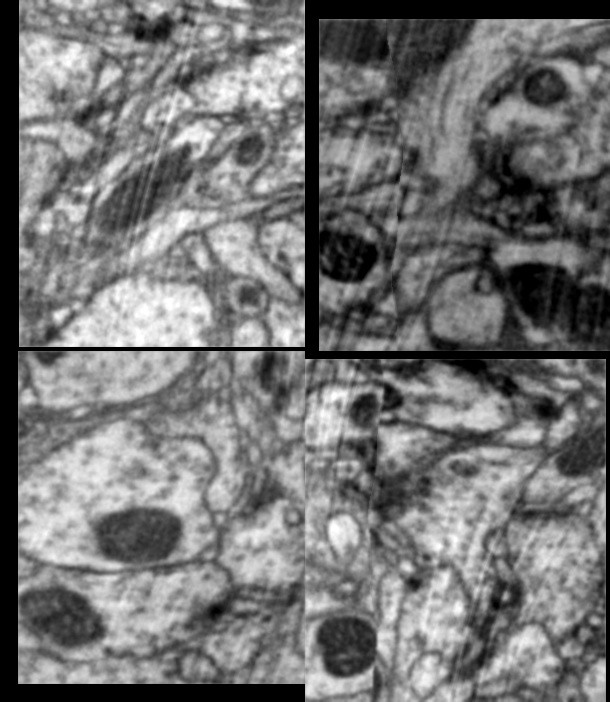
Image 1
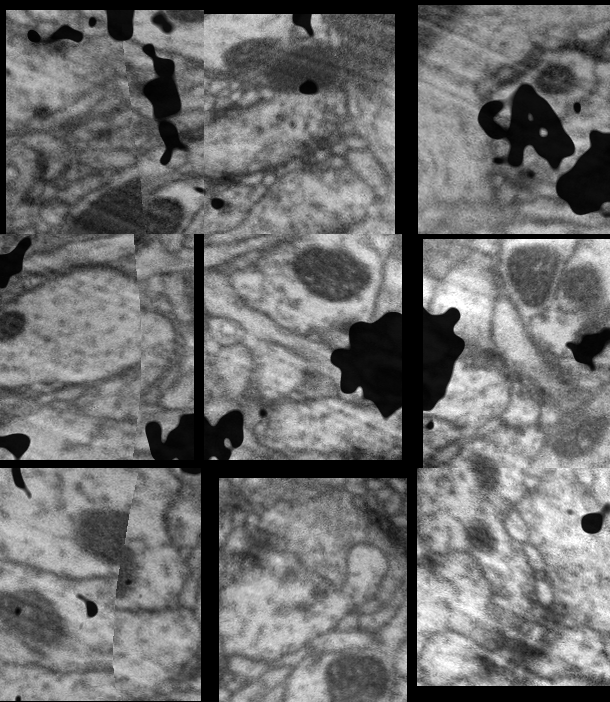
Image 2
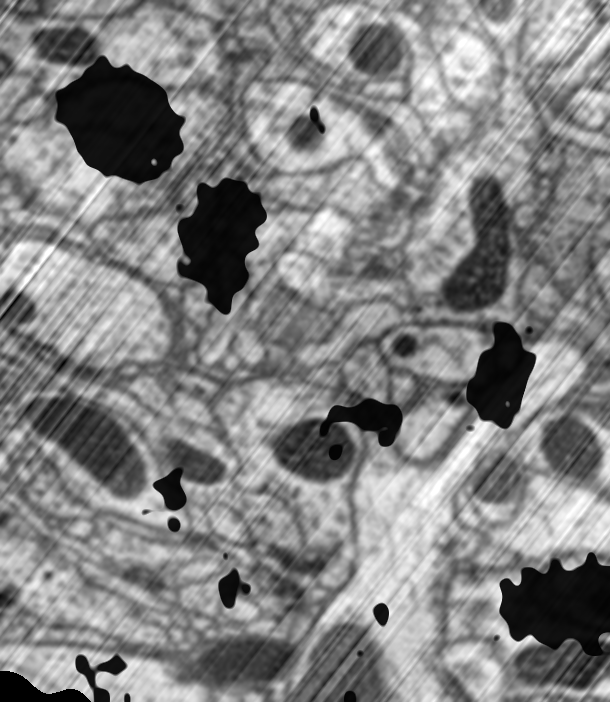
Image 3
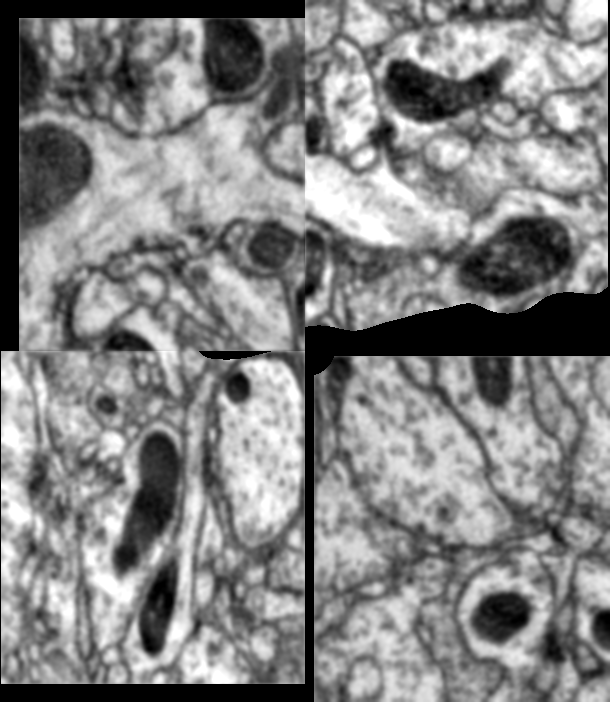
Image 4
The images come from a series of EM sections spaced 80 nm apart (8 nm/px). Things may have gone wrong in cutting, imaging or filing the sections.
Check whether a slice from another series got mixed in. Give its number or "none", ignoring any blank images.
none

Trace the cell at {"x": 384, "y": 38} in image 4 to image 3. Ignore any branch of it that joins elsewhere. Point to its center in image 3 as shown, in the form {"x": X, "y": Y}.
{"x": 373, "y": 319}

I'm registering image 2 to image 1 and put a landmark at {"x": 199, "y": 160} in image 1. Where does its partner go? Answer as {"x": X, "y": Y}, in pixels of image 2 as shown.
{"x": 192, "y": 217}

